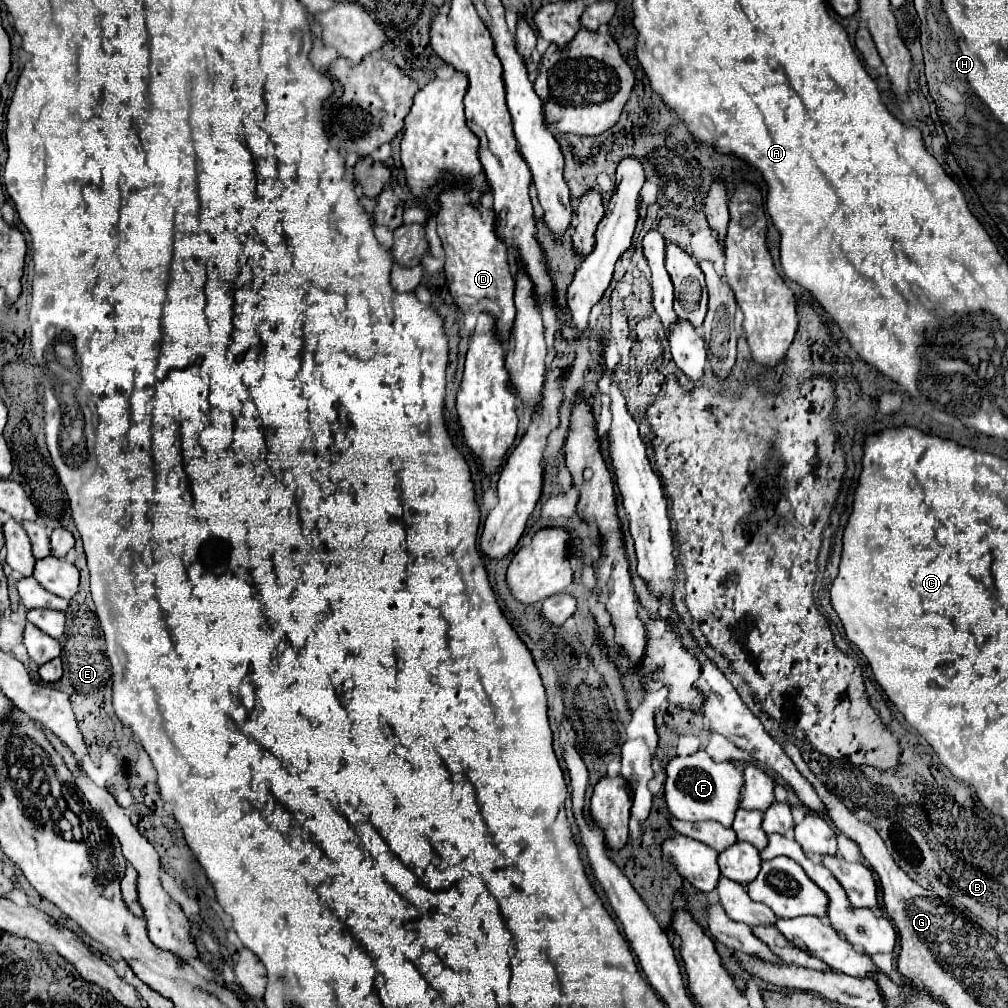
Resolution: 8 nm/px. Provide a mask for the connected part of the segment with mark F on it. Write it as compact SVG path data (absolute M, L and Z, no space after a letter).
M699 750L691 756L671 758L665 772L665 802L671 816L687 822L717 820L723 826L731 826L743 786L743 772L739 772L731 762L715 762L705 750Z

